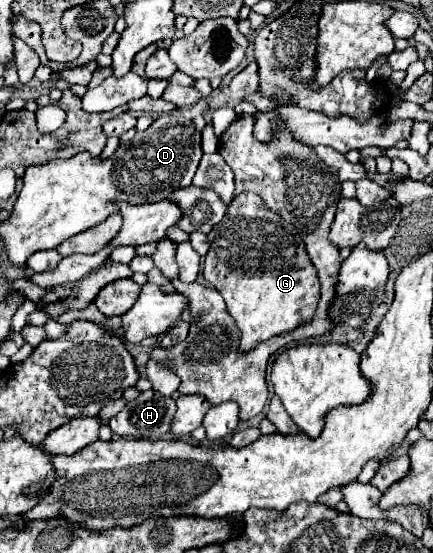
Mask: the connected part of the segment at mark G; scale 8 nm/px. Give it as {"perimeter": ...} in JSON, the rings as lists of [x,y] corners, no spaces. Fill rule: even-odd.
{"perimeter":[[[240,193],[228,205],[224,219],[212,227],[208,233],[210,251],[204,261],[204,279],[222,293],[226,309],[240,329],[240,351],[246,353],[258,343],[270,339],[276,333],[286,333],[296,329],[304,321],[312,321],[314,311],[320,301],[318,271],[308,257],[306,243],[292,223],[286,223],[280,215],[262,205],[260,197],[254,193]]]}

